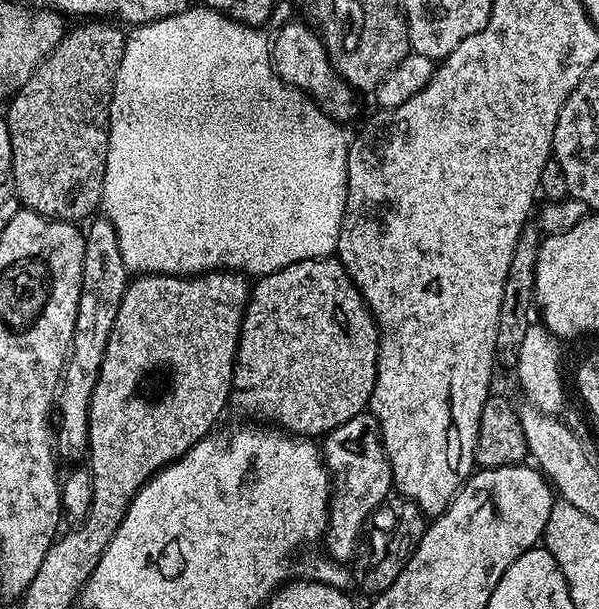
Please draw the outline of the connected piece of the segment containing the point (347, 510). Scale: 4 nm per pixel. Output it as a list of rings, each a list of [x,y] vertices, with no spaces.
[[[365,410],[354,414],[352,418],[339,424],[337,428],[332,428],[323,437],[322,455],[324,465],[328,467],[333,486],[328,502],[328,528],[324,532],[322,544],[331,559],[337,562],[348,562],[344,560],[350,559],[355,554],[356,543],[360,540],[360,531],[363,530],[368,515],[387,498],[388,491],[391,493],[394,488],[392,467],[380,437],[380,424],[376,421],[376,415],[370,410]]]

